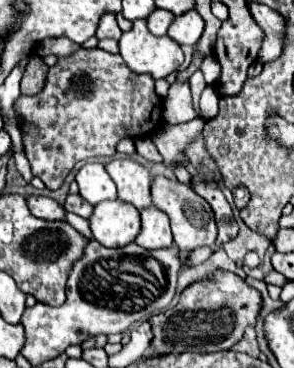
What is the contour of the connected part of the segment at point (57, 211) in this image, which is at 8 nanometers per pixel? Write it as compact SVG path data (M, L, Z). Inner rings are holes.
M29 197L29 211L45 221L65 221L65 209L49 197Z

